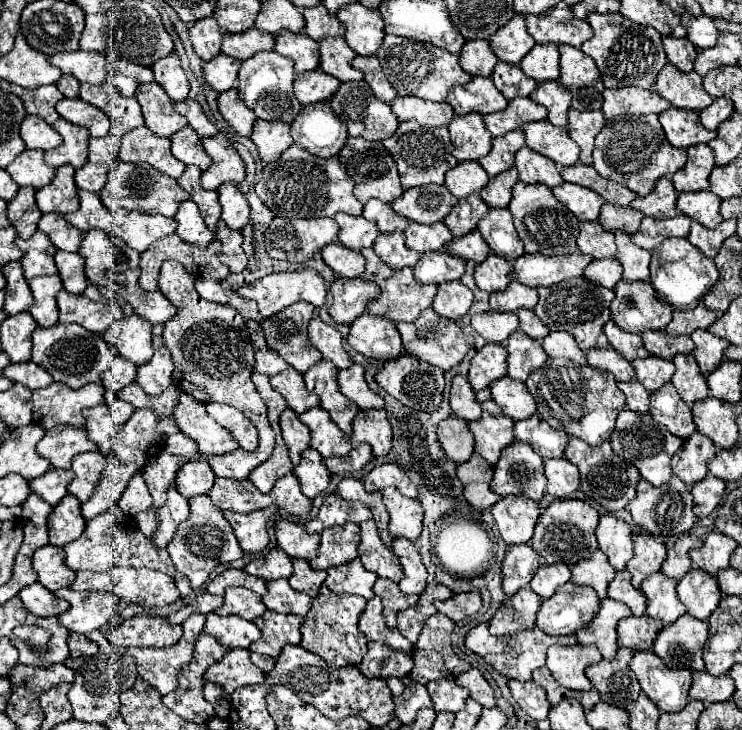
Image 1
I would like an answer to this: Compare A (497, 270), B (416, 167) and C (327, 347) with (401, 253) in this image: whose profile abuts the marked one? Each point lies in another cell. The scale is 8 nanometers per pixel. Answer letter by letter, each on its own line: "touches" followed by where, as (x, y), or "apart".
A: apart
B: apart
C: apart

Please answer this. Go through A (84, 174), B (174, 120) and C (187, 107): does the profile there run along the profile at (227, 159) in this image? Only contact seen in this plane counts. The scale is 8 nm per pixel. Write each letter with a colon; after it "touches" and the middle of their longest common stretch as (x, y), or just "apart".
A: apart
B: apart
C: touches (210, 136)

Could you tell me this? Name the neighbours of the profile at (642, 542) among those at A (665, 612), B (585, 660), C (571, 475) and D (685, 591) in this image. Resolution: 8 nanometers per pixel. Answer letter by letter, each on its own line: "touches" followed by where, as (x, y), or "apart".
A: touches (647, 577)
B: apart
C: apart
D: apart

